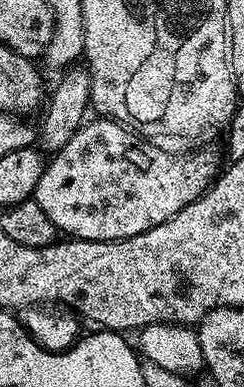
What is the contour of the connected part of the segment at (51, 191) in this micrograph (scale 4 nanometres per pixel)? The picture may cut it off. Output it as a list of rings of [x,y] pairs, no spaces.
[[[103,116],[85,121],[79,132],[70,136],[70,140],[51,155],[50,161],[38,180],[34,200],[50,216],[61,235],[94,240],[95,242],[113,242],[119,238],[138,236],[162,220],[170,220],[174,212],[182,212],[186,204],[198,200],[217,177],[216,158],[208,150],[197,154],[188,154],[185,158],[175,158],[163,150],[163,145],[145,140],[139,133],[133,132],[119,122]]]

